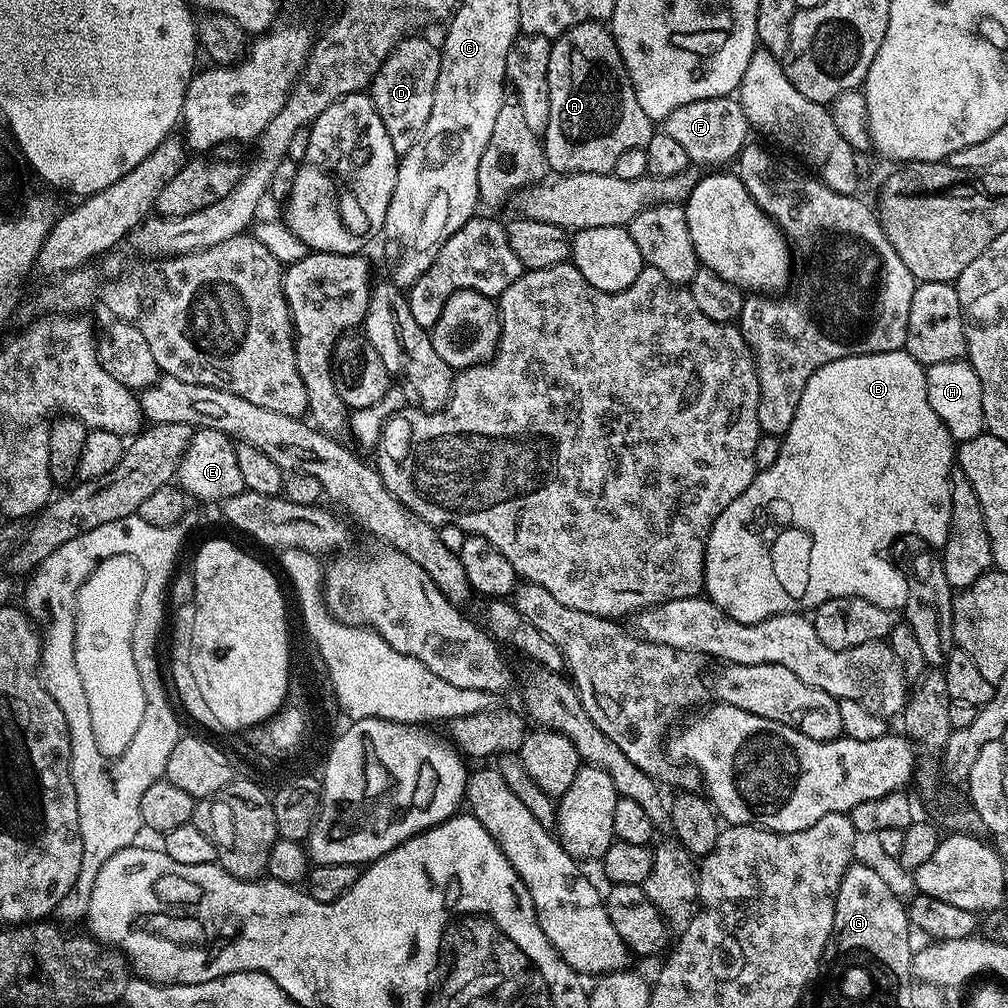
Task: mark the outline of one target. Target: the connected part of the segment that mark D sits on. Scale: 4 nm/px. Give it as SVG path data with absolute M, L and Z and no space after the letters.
M412 34L400 41L382 66L378 74L372 79L370 85L370 95L382 122L386 126L386 134L390 134L390 142L394 146L397 154L403 154L418 142L418 134L426 126L426 118L430 118L430 106L434 106L434 94L436 93L436 83L438 82L438 70L440 69L440 49L428 40L419 40L419 35Z

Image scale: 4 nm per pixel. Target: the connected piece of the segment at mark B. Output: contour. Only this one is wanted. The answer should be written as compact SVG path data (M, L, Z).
M906 350L871 352L865 356L847 356L826 362L826 366L810 374L810 382L806 382L806 390L802 390L802 399L798 402L798 411L794 413L794 422L790 422L790 430L786 430L780 441L774 466L759 469L750 486L746 486L746 490L738 494L738 498L734 498L734 502L730 502L722 514L718 514L704 547L704 592L707 599L734 618L734 622L743 624L762 622L783 612L808 614L826 601L843 596L857 596L866 602L874 602L874 606L879 608L903 609L908 597L908 576L896 569L895 562L888 557L888 551L899 536L908 536L911 532L921 536L932 547L929 549L943 549L950 530L953 471L954 441L942 418L938 418L930 406L930 398L926 394L925 365L919 364Z

